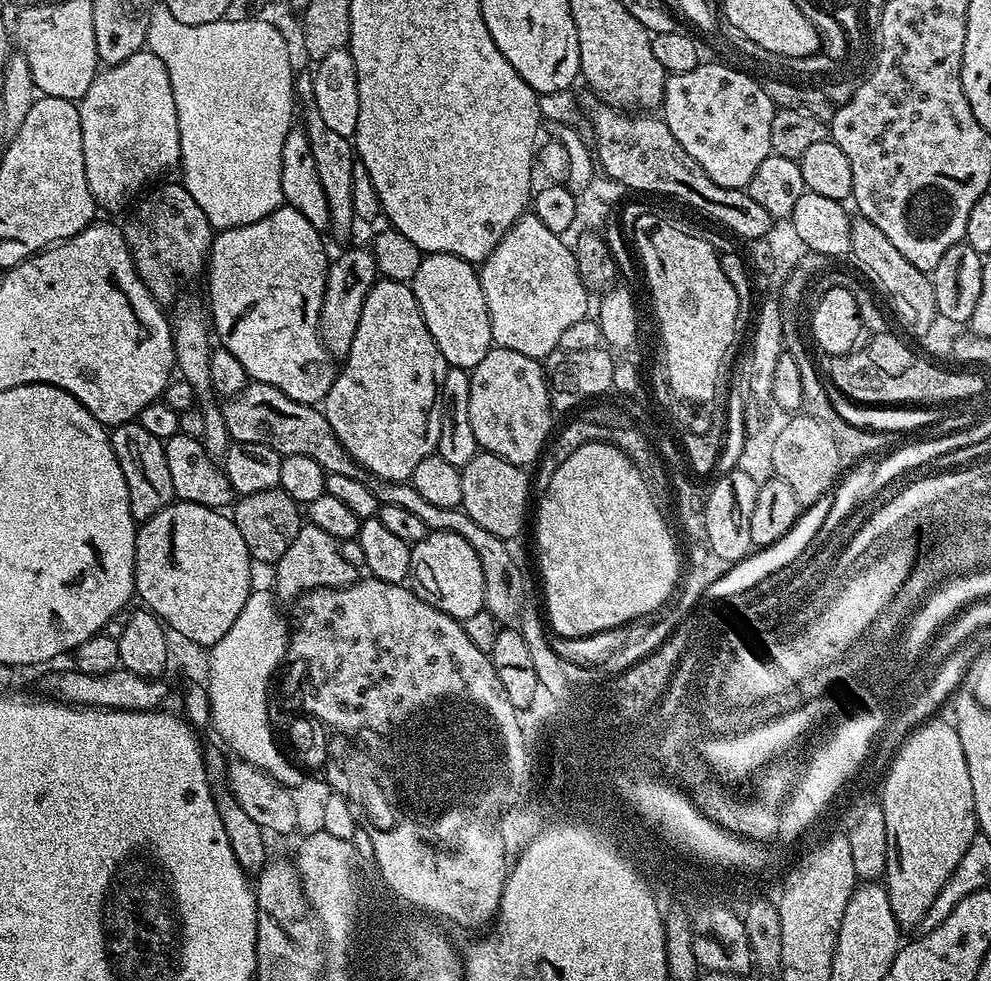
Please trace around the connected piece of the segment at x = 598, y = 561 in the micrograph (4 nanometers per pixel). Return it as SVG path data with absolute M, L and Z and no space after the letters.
M595 440L594 443L587 444L586 446L578 446L578 450L574 450L574 454L570 454L570 458L559 461L555 466L557 468L553 470L552 477L549 478L548 485L544 488L544 497L541 498L540 505L538 505L537 508L535 505L534 508L534 520L536 516L536 552L540 555L540 576L544 579L544 600L548 603L548 616L546 612L546 620L550 625L550 628L553 628L554 631L552 632L555 633L557 637L592 635L595 632L605 631L607 628L614 628L620 625L631 625L633 622L639 621L642 614L648 608L652 609L655 614L659 613L661 611L661 607L658 602L662 598L662 594L664 592L668 592L668 588L670 587L670 578L674 578L675 575L676 558L681 553L681 549L676 546L676 540L672 537L672 532L668 529L668 524L664 521L663 514L660 513L661 505L650 494L650 490L648 489L649 481L646 479L644 473L638 470L636 463L634 463L634 461L632 461L621 448L616 448L614 445L602 440Z

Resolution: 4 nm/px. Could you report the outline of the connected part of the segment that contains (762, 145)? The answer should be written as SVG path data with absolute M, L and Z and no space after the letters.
M702 62L694 70L686 70L686 74L669 75L664 81L662 119L670 134L678 138L678 146L682 146L718 186L747 189L750 178L754 178L754 170L772 155L770 122L774 122L777 107L753 76L747 76L727 62L719 63Z

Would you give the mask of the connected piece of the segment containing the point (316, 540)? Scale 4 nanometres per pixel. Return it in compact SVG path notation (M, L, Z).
M311 522L301 523L298 538L290 542L286 554L275 564L276 588L274 595L277 601L295 602L304 593L315 588L344 588L358 578L356 568L340 553L341 545L326 530L318 530Z

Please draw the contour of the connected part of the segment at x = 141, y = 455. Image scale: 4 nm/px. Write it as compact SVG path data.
M138 422L115 425L110 435L112 449L126 478L126 490L130 494L130 514L137 522L146 521L176 500L174 481L170 479L170 465L166 463L164 441L154 438L154 434L150 434L150 430L146 430L146 426Z

